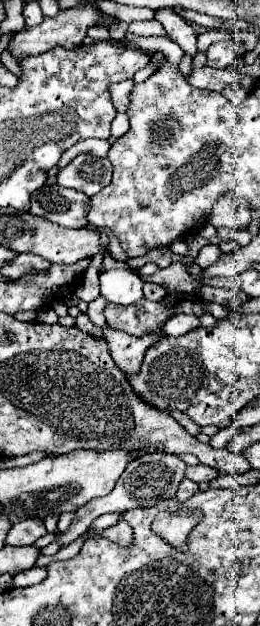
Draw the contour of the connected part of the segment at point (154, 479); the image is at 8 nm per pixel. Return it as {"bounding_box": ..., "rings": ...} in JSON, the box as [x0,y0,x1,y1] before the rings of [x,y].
{"bounding_box":[58,451,186,547],"rings":[[[162,451],[160,453],[152,453],[152,455],[148,455],[148,453],[140,455],[136,461],[132,461],[132,465],[128,465],[128,469],[122,473],[120,481],[116,483],[116,489],[110,495],[98,497],[94,501],[88,501],[86,505],[82,505],[82,507],[76,509],[76,513],[74,513],[76,519],[72,521],[72,525],[64,533],[60,533],[58,543],[62,547],[70,545],[72,541],[76,541],[88,529],[88,525],[96,517],[100,517],[104,513],[114,513],[114,511],[126,513],[128,509],[134,509],[134,507],[148,507],[148,505],[156,505],[158,501],[172,499],[176,495],[176,491],[178,491],[180,481],[184,479],[184,471],[186,471],[186,465],[176,455],[162,453]]]}

